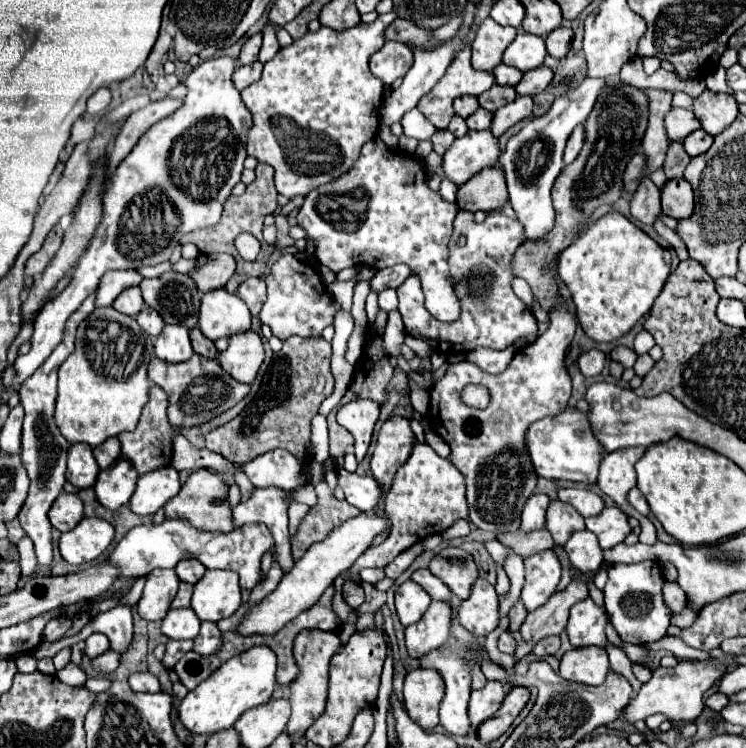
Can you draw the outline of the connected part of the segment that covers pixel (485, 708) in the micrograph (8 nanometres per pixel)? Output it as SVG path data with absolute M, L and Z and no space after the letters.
M489 681L483 689L471 691L471 701L469 701L469 719L473 723L473 727L481 725L483 721L491 719L497 709L501 707L505 699L505 691L501 683Z

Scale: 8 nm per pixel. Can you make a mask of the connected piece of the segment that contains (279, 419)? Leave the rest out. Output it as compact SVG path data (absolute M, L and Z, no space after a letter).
M323 337L287 339L283 343L281 355L271 359L261 389L247 405L247 409L243 409L233 421L207 433L205 447L239 465L249 463L257 455L277 447L291 451L299 459L309 457L311 419L317 415L321 401L333 393L333 375L329 369L329 359L331 345Z

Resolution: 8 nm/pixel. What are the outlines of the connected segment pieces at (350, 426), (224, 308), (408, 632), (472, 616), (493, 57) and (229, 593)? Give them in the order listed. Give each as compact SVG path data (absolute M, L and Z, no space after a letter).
M369 399L351 401L351 403L343 405L337 413L337 423L341 427L345 427L355 437L357 461L361 461L367 453L377 417L379 417L379 405L375 401L369 401Z
M213 289L201 297L199 329L211 341L219 337L231 337L233 333L251 329L251 313L235 293Z
M433 601L415 625L405 627L405 645L409 657L421 659L425 653L445 645L449 639L449 625L451 607L443 601Z
M477 579L469 599L459 605L457 617L475 637L489 635L499 625L499 599L495 587L485 579Z
M491 17L485 19L471 45L473 69L491 73L501 63L501 55L507 49L507 45L515 39L515 35L517 35L517 31L513 27L501 27Z
M205 571L195 583L191 609L201 621L213 621L231 617L241 605L239 577L233 571Z

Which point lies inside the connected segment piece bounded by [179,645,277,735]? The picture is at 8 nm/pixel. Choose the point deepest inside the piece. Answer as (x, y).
(244, 682)

